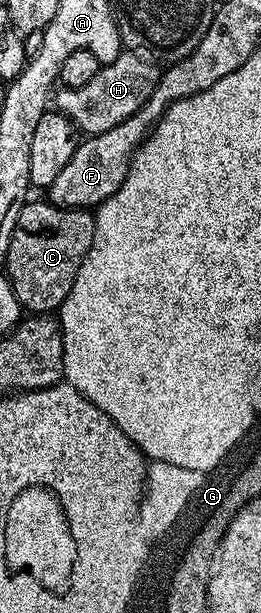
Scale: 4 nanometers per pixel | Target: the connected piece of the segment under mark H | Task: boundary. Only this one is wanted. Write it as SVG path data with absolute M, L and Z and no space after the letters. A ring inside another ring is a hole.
M123 51L115 61L100 66L97 77L93 77L95 83L67 87L59 92L56 90L53 95L54 106L66 115L80 132L85 131L88 136L103 134L113 129L137 113L155 89L156 68L150 60L141 58L143 57L136 52Z

